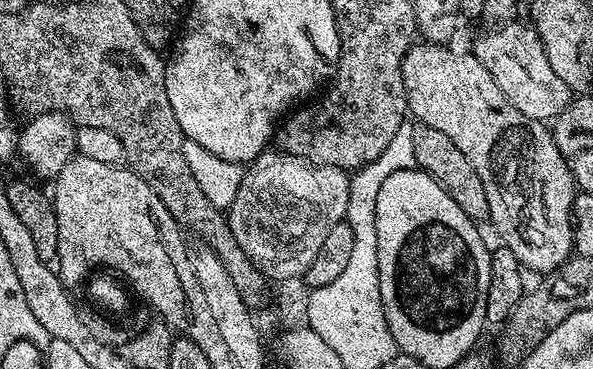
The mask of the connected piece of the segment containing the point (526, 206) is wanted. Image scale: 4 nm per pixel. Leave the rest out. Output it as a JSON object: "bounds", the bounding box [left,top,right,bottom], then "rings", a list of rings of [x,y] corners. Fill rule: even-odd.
{"bounds":[402,42,576,274],"rings":[[[415,42],[410,45],[409,50],[404,54],[404,62],[402,63],[402,73],[404,74],[404,86],[412,86],[412,96],[406,96],[406,106],[409,115],[413,117],[417,123],[433,126],[436,130],[444,130],[444,134],[448,134],[448,138],[452,138],[458,149],[464,153],[464,158],[468,158],[468,162],[472,162],[472,166],[476,166],[476,174],[480,174],[480,182],[484,182],[484,194],[488,194],[488,206],[490,207],[489,223],[494,224],[494,228],[498,231],[501,243],[508,250],[512,250],[512,254],[516,254],[516,258],[521,262],[523,269],[527,273],[538,272],[537,274],[549,274],[558,271],[567,260],[571,259],[574,252],[574,226],[572,223],[572,213],[574,211],[574,197],[576,195],[576,185],[574,183],[574,173],[571,165],[562,157],[562,148],[554,141],[555,133],[549,132],[547,125],[540,120],[533,120],[524,114],[520,114],[520,110],[516,110],[516,106],[512,106],[512,102],[508,102],[508,98],[504,94],[504,90],[500,90],[500,86],[496,84],[496,78],[492,78],[492,74],[488,74],[488,70],[476,59],[469,51],[453,52],[453,47],[444,44],[431,44],[429,42]]]}

